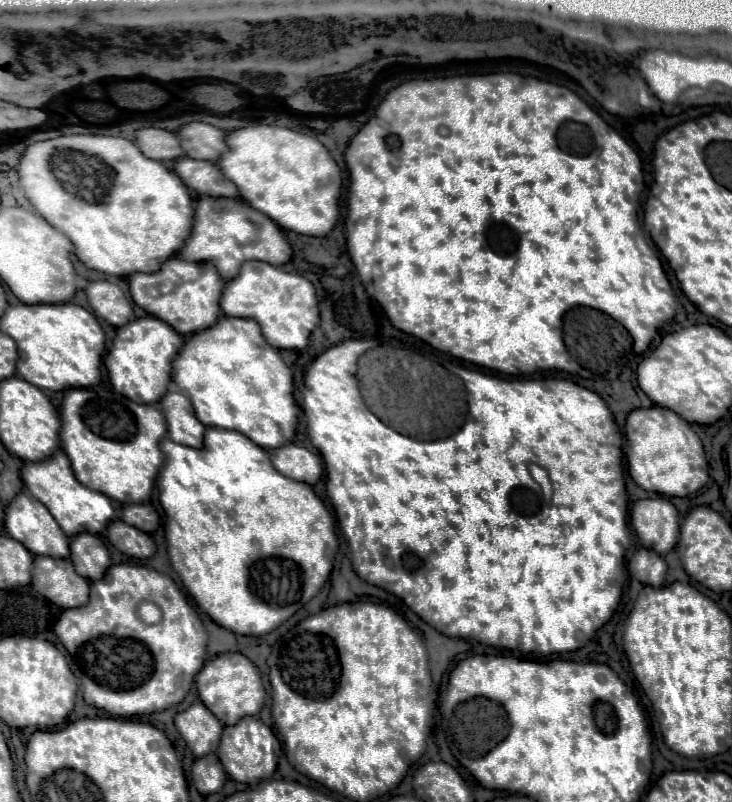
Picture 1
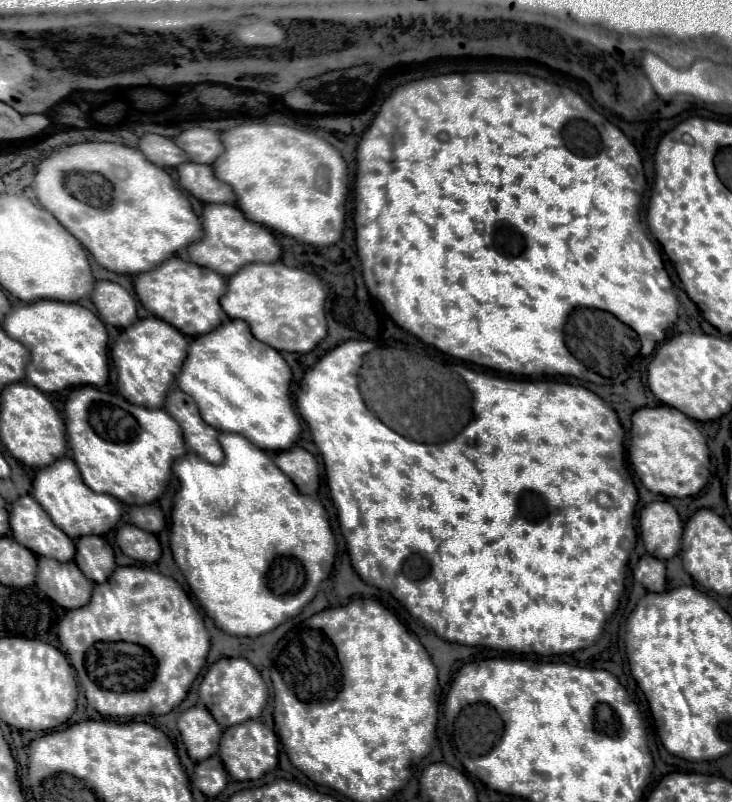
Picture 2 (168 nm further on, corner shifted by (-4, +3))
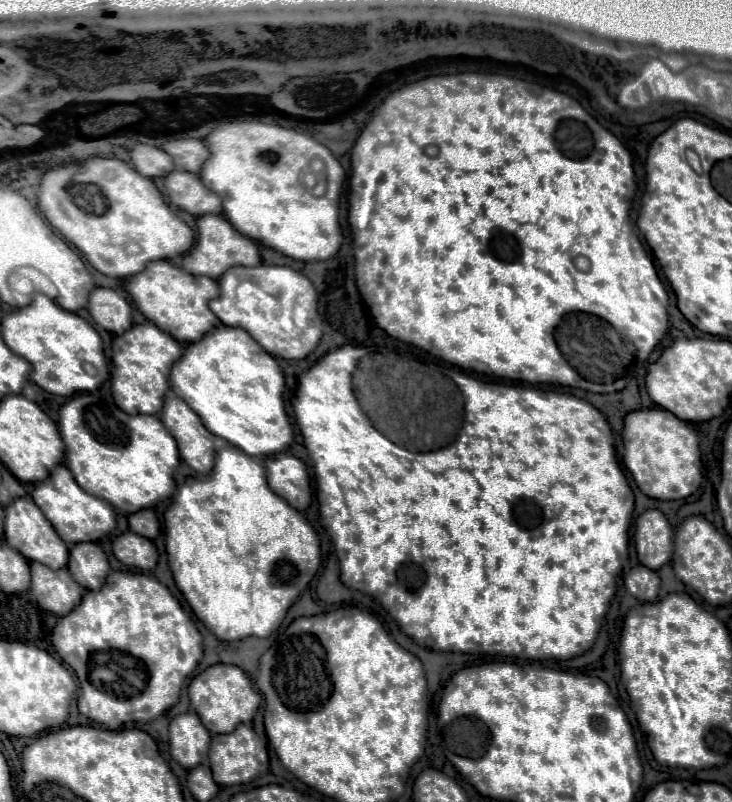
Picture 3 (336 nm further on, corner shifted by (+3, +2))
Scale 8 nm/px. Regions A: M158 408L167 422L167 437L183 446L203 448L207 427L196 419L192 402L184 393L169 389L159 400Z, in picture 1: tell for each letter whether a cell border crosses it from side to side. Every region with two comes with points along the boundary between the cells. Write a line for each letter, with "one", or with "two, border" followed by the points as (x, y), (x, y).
A: one

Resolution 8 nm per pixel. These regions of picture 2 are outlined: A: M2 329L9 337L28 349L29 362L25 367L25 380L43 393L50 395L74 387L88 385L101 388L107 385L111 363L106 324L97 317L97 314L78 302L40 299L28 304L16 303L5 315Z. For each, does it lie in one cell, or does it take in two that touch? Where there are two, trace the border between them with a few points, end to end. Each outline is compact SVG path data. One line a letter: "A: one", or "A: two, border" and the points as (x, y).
A: one

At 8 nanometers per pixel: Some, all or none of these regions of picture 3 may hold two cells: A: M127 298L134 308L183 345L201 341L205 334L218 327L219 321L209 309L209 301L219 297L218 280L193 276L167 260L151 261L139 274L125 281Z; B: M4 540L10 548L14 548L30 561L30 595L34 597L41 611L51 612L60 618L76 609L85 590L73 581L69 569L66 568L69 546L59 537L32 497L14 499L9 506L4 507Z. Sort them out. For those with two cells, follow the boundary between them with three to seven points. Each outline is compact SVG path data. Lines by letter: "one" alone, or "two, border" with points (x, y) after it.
A: one
B: two, border (30, 561), (39, 561), (51, 569), (65, 567)

